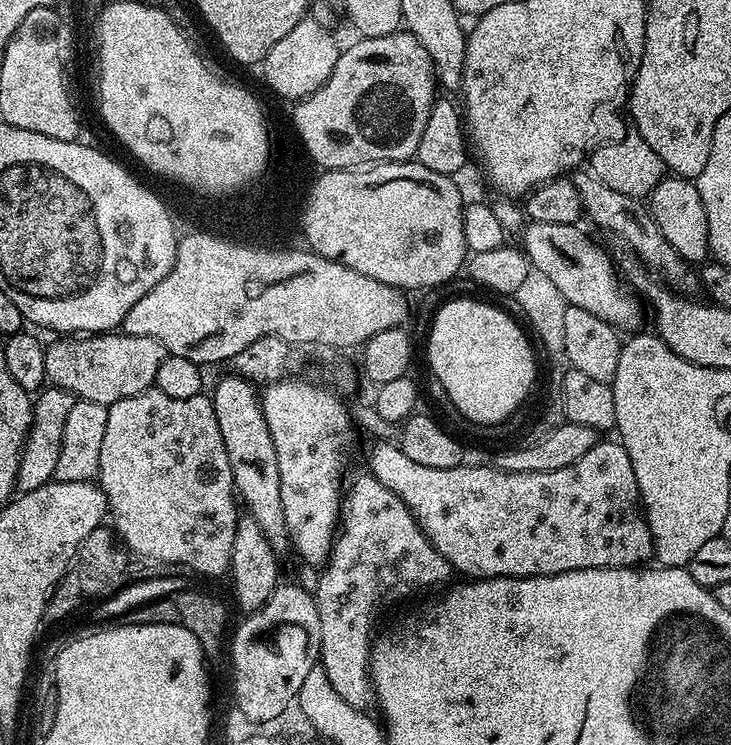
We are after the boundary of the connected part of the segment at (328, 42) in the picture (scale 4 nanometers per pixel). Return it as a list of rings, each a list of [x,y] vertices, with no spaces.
[[[306,18],[286,34],[266,54],[262,61],[264,80],[280,96],[285,96],[291,102],[299,102],[314,94],[330,78],[334,66],[342,51],[341,45],[336,45],[335,35],[331,31],[318,26],[313,20]]]

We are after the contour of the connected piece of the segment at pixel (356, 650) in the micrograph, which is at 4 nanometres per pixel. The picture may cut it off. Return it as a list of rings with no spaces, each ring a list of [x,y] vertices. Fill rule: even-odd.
[[[365,474],[354,477],[349,488],[347,485],[336,540],[332,544],[328,563],[323,565],[321,572],[324,573],[321,574],[316,588],[314,587],[320,623],[319,665],[325,668],[330,683],[338,690],[343,700],[356,708],[371,709],[374,704],[370,671],[374,643],[372,627],[376,624],[376,615],[383,608],[388,608],[391,604],[422,591],[423,588],[432,588],[435,584],[447,585],[447,580],[454,576],[454,570],[426,538],[426,534],[420,529],[420,523],[416,521],[406,502],[402,502],[402,498],[394,494],[394,490],[386,490],[386,486],[382,486],[382,482],[378,482],[376,476]]]

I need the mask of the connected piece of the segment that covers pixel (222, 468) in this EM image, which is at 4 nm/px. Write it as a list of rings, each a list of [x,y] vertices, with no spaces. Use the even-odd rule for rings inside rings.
[[[153,386],[142,394],[134,394],[130,398],[122,398],[118,402],[109,404],[106,434],[102,437],[98,483],[108,498],[108,510],[110,520],[113,520],[111,523],[114,525],[114,531],[120,543],[129,552],[134,552],[137,556],[153,561],[157,565],[185,564],[190,571],[197,572],[200,576],[220,576],[223,572],[225,575],[231,569],[238,519],[238,511],[236,512],[238,497],[232,481],[230,458],[226,458],[226,446],[222,442],[222,430],[218,430],[218,418],[214,414],[214,406],[207,395],[201,394],[194,398],[170,398],[170,394],[162,394],[162,390]]]

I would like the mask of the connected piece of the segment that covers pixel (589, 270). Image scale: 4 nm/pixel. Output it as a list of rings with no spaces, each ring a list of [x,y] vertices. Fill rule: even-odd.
[[[538,223],[526,224],[522,234],[522,250],[533,269],[536,269],[554,285],[569,307],[588,310],[596,317],[624,332],[636,332],[642,324],[641,301],[626,292],[627,287],[617,276],[611,258],[573,224]]]

